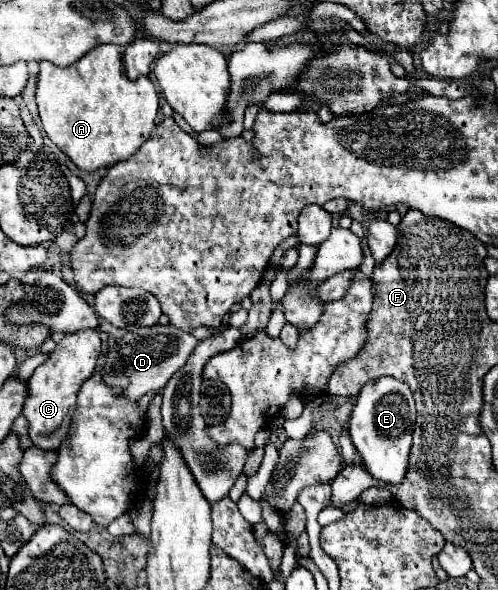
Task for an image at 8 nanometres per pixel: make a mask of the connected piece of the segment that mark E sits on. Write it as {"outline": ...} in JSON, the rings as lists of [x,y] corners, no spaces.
{"outline":[[[378,378],[364,384],[350,418],[350,438],[362,456],[368,472],[376,480],[400,484],[406,476],[408,454],[412,446],[412,430],[416,420],[414,398],[406,382],[396,378]]]}

